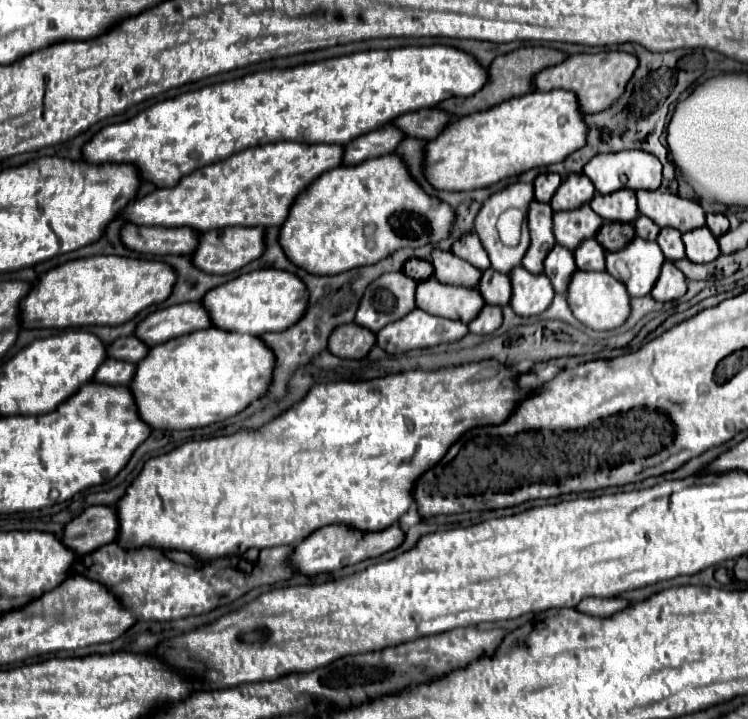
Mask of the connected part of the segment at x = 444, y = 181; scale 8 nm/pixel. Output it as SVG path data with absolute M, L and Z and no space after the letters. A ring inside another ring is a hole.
M552 89L546 93L534 91L518 99L508 99L498 107L490 107L486 111L450 121L436 139L426 143L424 177L438 191L470 191L470 189L488 187L506 177L520 175L528 169L560 163L572 151L580 149L586 143L586 131L588 127L582 119L582 113L578 111L578 101L574 93L564 89Z

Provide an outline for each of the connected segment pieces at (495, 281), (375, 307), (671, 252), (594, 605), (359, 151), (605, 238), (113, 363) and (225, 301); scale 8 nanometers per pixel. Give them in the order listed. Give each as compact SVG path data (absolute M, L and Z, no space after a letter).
M492 267L482 271L482 279L478 283L478 291L484 297L486 303L492 305L506 305L510 303L512 297L512 287L510 287L510 277L494 271Z
M402 271L382 273L370 287L366 287L354 323L368 327L370 331L380 331L388 323L406 317L414 307L414 279L406 277Z
M664 227L660 229L660 235L658 235L658 245L664 253L664 257L668 261L678 261L684 255L684 243L682 243L682 233L678 229L672 229L672 227Z
M588 597L588 599L582 599L578 603L578 611L584 611L588 615L612 615L620 609L624 609L628 603L624 599L594 599L594 597Z
M384 125L384 127L376 129L376 131L360 135L358 139L350 141L344 147L342 165L350 167L350 165L358 165L358 163L362 163L366 159L390 155L398 147L402 137L404 135L400 131L394 131L394 127L390 127L390 125Z
M604 223L598 229L596 241L606 251L620 251L634 239L634 227L630 223Z
M106 359L104 365L94 373L96 383L110 383L110 385L124 385L128 387L132 377L134 377L136 365L134 363L124 363L116 359Z
M258 269L210 289L200 299L200 303L206 307L206 311L210 311L210 319L214 319L216 329L264 335L270 331L284 331L304 315L306 287L296 275L288 271Z

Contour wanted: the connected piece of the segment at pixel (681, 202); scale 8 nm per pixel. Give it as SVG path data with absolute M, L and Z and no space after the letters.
M636 191L638 211L642 215L696 215L696 219L706 219L704 209L690 199L682 199L672 193L660 191Z

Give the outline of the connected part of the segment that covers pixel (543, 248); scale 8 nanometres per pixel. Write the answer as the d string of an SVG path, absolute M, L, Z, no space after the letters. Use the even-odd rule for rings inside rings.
M532 201L528 207L528 229L530 229L530 247L522 259L522 265L530 273L544 271L544 259L554 247L556 239L552 233L552 207L548 203Z

